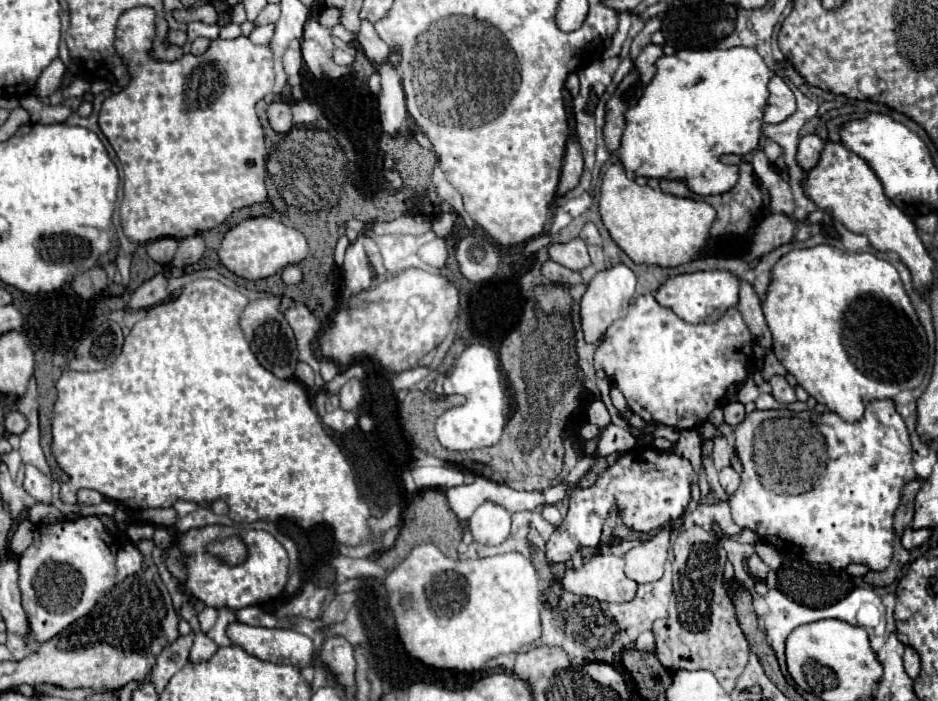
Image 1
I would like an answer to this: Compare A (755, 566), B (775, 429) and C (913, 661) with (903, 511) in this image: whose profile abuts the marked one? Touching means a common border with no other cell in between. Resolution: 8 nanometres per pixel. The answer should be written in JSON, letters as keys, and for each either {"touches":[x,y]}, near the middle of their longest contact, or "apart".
{"A":"apart","B":{"touches":[898,505]},"C":"apart"}

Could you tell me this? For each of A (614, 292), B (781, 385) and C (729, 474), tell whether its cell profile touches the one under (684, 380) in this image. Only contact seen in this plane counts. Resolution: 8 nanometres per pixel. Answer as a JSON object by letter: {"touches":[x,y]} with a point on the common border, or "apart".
{"A":{"touches":[618,319]},"B":"apart","C":"apart"}

